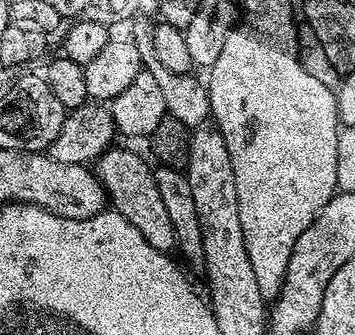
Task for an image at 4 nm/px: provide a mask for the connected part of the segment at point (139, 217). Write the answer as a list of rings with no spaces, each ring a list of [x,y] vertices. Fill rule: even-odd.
[[[113,145],[95,160],[94,170],[96,178],[104,187],[111,210],[126,217],[126,221],[130,221],[130,225],[134,225],[134,229],[138,229],[138,233],[142,233],[142,237],[146,237],[146,241],[154,245],[154,249],[168,253],[177,246],[174,225],[170,225],[170,213],[166,213],[162,193],[158,193],[153,168],[148,168],[147,161],[138,152],[131,151],[128,147]]]

